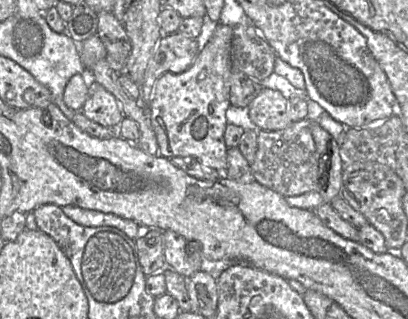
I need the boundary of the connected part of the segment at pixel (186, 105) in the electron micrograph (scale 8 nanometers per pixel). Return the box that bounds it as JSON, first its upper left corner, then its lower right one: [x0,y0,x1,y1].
[149,24,233,172]

